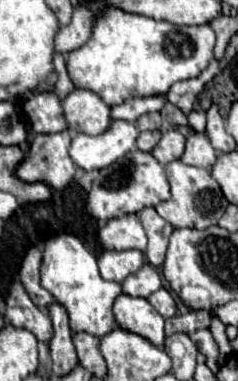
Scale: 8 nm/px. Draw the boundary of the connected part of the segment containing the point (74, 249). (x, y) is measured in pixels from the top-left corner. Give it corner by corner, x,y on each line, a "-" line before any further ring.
57,235
45,241
43,265
41,265
41,285
61,303
71,319
73,333
91,333
103,337
117,327
113,315
113,303
123,293
121,285
115,281
105,281
99,275
97,259
85,249
85,245
75,235

